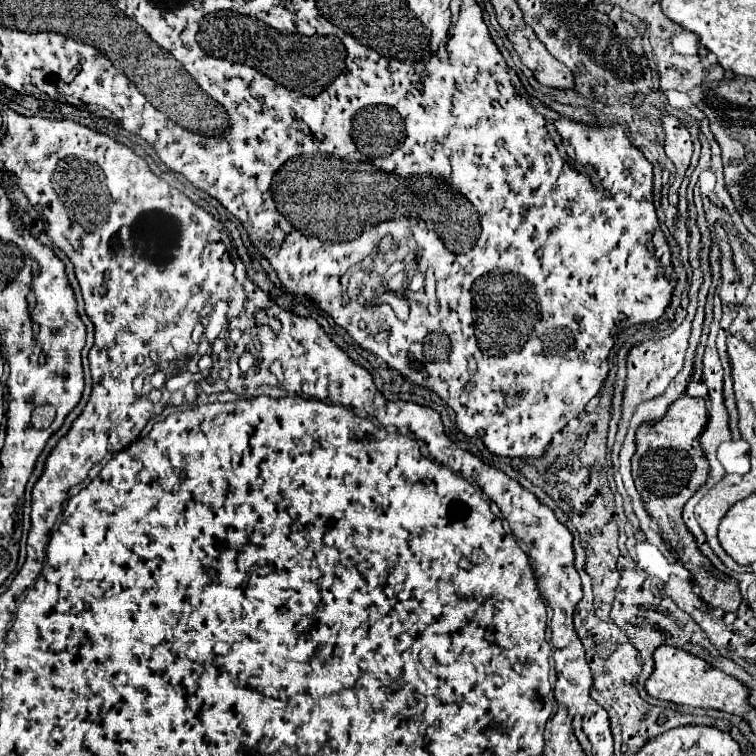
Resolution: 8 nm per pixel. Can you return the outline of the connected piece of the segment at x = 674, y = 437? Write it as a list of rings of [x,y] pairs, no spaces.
[[[680,396],[678,400],[674,400],[664,418],[660,418],[658,422],[644,422],[640,428],[638,428],[638,434],[636,434],[636,452],[632,456],[632,476],[634,476],[634,482],[636,482],[636,490],[640,492],[642,496],[642,502],[646,506],[646,512],[658,522],[660,530],[670,538],[670,544],[672,548],[678,552],[678,558],[680,562],[684,564],[686,570],[690,570],[690,574],[694,576],[694,580],[700,584],[700,598],[710,604],[712,608],[720,608],[722,612],[736,612],[738,606],[742,604],[742,594],[740,594],[740,588],[738,588],[738,582],[722,572],[718,572],[712,562],[698,550],[696,542],[694,542],[694,536],[690,534],[690,530],[684,526],[682,522],[682,506],[692,498],[692,494],[706,482],[706,476],[708,476],[708,460],[700,448],[700,434],[704,430],[708,422],[708,410],[706,410],[706,400],[702,398],[690,398],[690,396]]]

